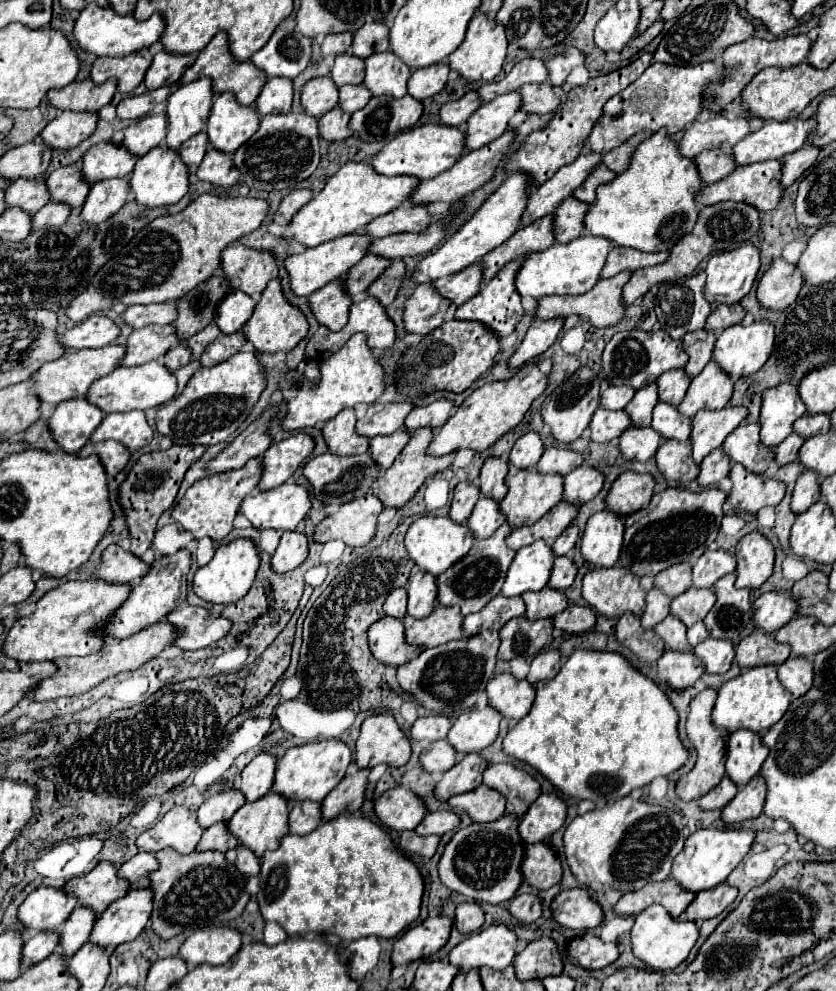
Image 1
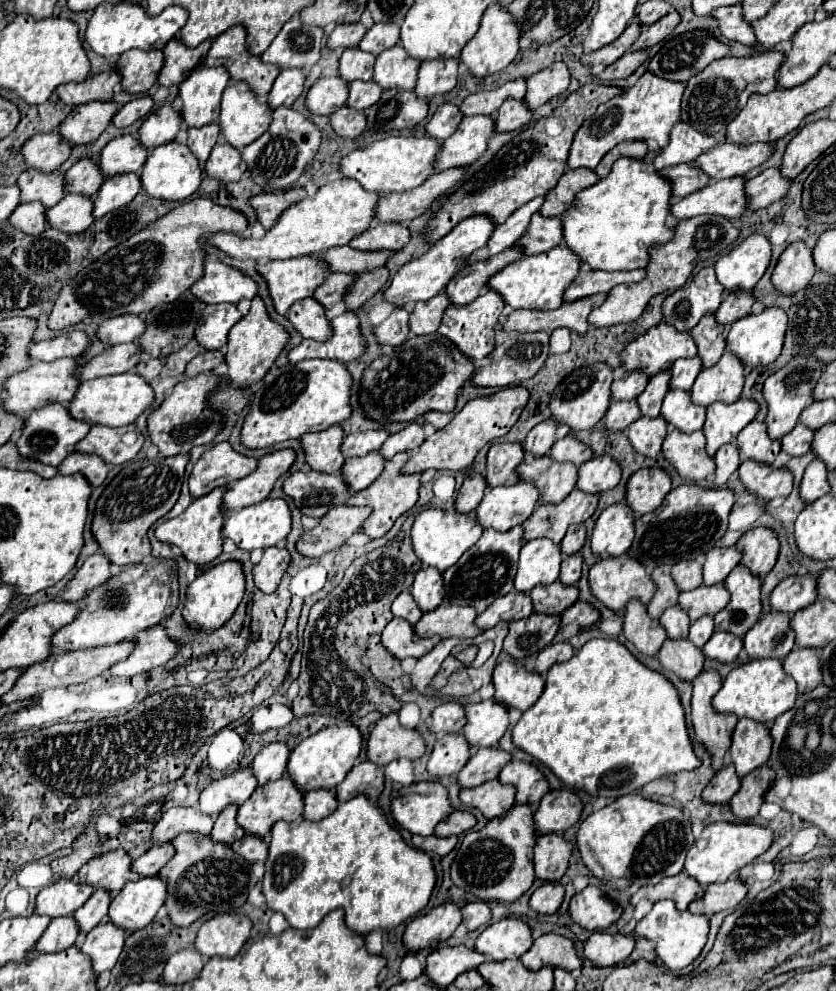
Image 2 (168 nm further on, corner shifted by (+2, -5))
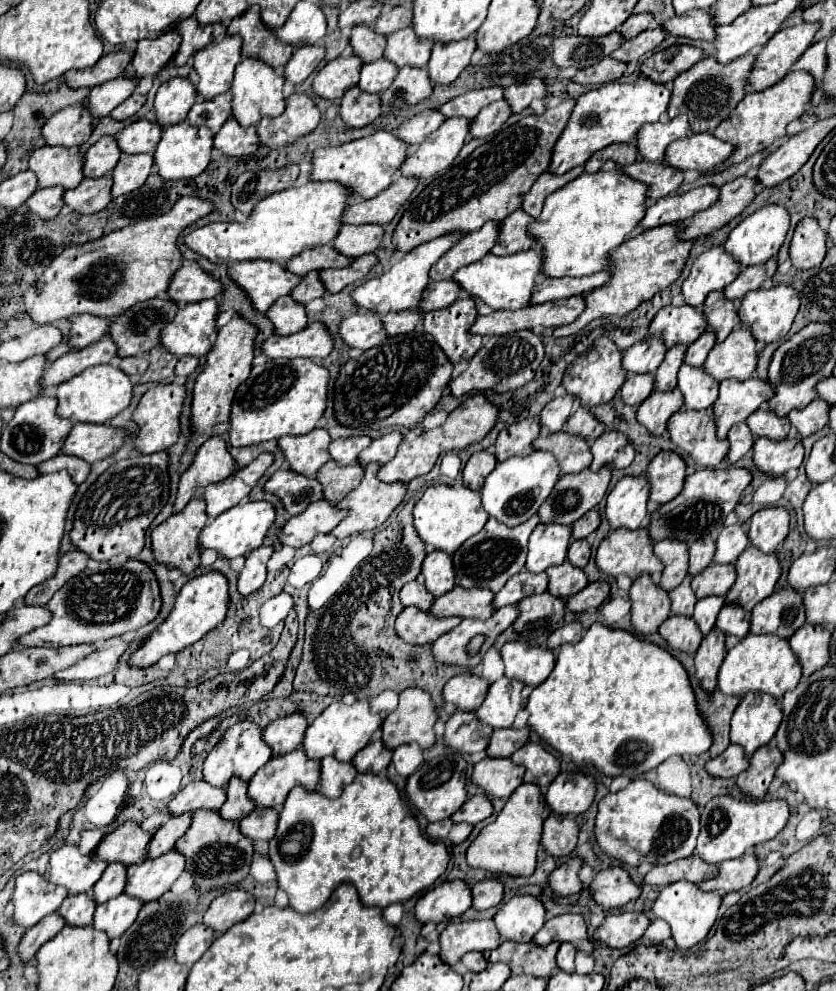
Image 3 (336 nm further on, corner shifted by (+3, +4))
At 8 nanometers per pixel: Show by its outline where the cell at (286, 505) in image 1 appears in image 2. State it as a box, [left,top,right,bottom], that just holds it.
[222,500,290,550]

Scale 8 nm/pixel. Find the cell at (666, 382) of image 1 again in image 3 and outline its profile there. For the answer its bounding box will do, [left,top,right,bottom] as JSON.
[685,331,715,367]

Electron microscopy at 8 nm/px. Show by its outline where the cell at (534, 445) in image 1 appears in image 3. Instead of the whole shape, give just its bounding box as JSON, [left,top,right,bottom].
[539,395,575,433]

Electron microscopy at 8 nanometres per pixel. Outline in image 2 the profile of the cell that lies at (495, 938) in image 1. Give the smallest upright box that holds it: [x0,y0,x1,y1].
[474,918,534,960]

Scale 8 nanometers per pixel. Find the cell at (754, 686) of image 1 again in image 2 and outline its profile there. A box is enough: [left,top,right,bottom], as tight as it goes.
[712,658,798,724]

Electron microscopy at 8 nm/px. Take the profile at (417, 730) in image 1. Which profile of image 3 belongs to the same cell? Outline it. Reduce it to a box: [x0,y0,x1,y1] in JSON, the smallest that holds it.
[443,673,489,711]

